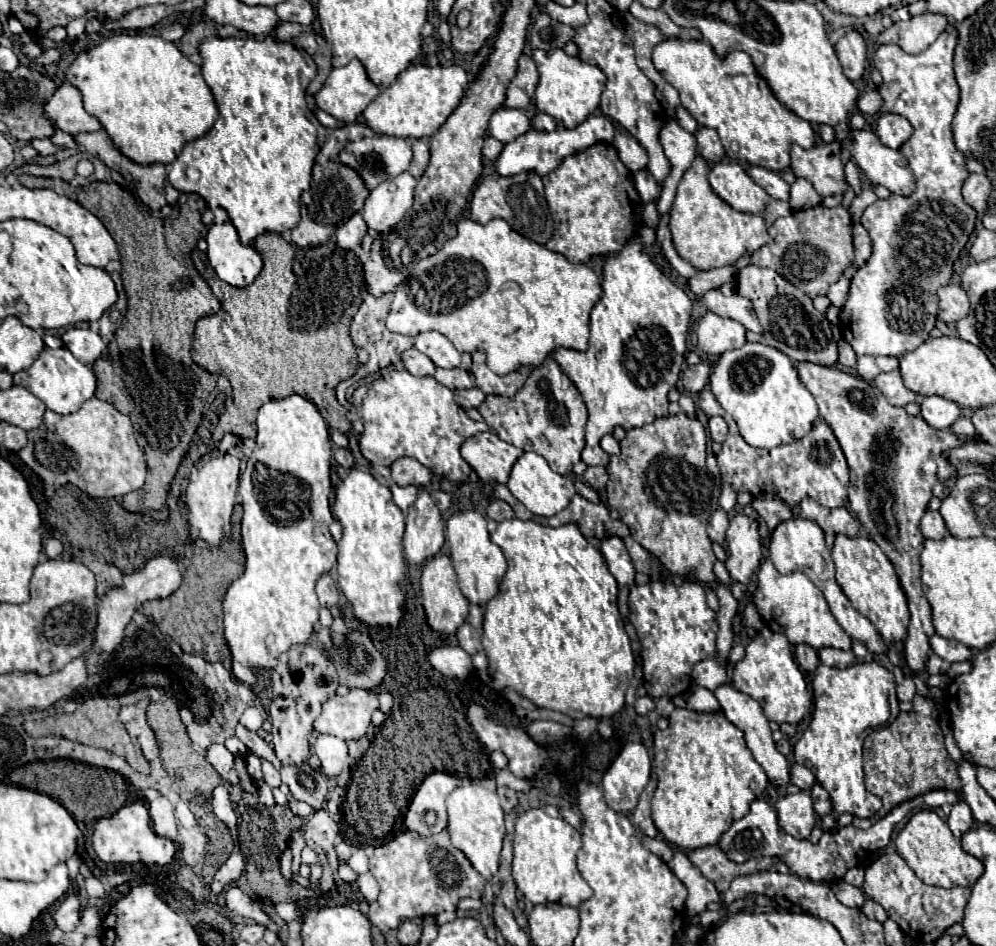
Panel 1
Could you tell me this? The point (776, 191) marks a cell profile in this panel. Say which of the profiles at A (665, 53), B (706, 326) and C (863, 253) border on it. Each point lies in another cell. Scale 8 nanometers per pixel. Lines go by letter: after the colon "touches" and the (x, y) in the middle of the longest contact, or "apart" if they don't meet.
A: touches (763, 167)
B: apart
C: apart

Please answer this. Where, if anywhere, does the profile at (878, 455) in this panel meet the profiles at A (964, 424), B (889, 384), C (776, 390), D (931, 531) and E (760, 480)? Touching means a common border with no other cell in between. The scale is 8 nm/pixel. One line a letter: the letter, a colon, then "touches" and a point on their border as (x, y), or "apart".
A: touches (955, 433)
B: touches (885, 396)
C: touches (808, 390)
D: touches (919, 525)
E: touches (843, 454)

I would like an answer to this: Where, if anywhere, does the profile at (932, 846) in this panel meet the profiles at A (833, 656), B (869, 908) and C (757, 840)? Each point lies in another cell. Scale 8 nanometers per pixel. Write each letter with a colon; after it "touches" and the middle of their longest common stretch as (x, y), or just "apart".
A: apart
B: apart
C: touches (925, 808)

